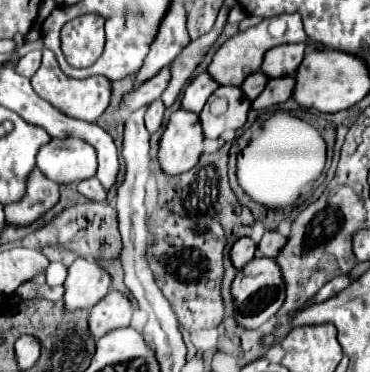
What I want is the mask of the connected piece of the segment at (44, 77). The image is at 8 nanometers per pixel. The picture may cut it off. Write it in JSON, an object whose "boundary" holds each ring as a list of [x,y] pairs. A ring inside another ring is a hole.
{"boundary":[[[44,48],[42,66],[32,76],[30,82],[32,82],[34,92],[40,98],[44,98],[52,106],[60,108],[60,112],[64,112],[64,114],[68,114],[72,118],[84,120],[84,122],[96,122],[104,114],[104,110],[108,108],[108,104],[110,104],[112,88],[110,88],[110,80],[108,78],[104,78],[104,76],[90,76],[90,78],[84,78],[84,80],[68,78],[68,76],[64,76],[64,72],[60,72],[60,66],[56,64],[56,56],[48,48]]]}

